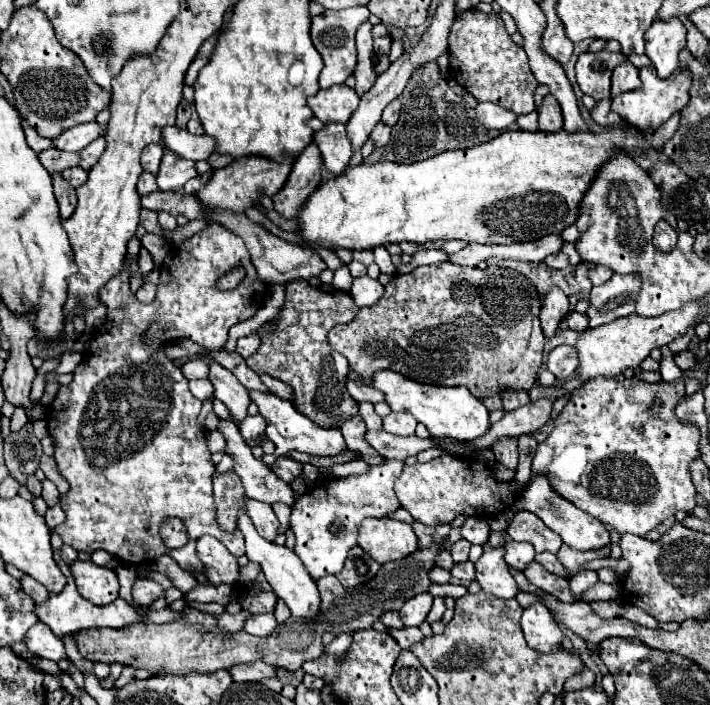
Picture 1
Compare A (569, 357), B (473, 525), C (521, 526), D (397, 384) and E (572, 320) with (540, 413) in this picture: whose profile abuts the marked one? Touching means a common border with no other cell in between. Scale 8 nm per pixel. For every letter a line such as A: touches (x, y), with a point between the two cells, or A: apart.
A: apart
B: apart
C: apart
D: touches (480, 436)
E: apart

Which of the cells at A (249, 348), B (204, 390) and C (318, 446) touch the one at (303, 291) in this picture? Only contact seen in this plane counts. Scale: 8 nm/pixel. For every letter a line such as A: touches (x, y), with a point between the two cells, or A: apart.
A: touches (258, 348)
B: apart
C: touches (311, 419)

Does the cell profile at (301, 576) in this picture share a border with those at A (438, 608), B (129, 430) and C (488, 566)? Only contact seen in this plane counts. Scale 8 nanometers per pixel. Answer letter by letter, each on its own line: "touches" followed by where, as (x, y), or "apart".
A: apart
B: touches (244, 540)
C: apart

